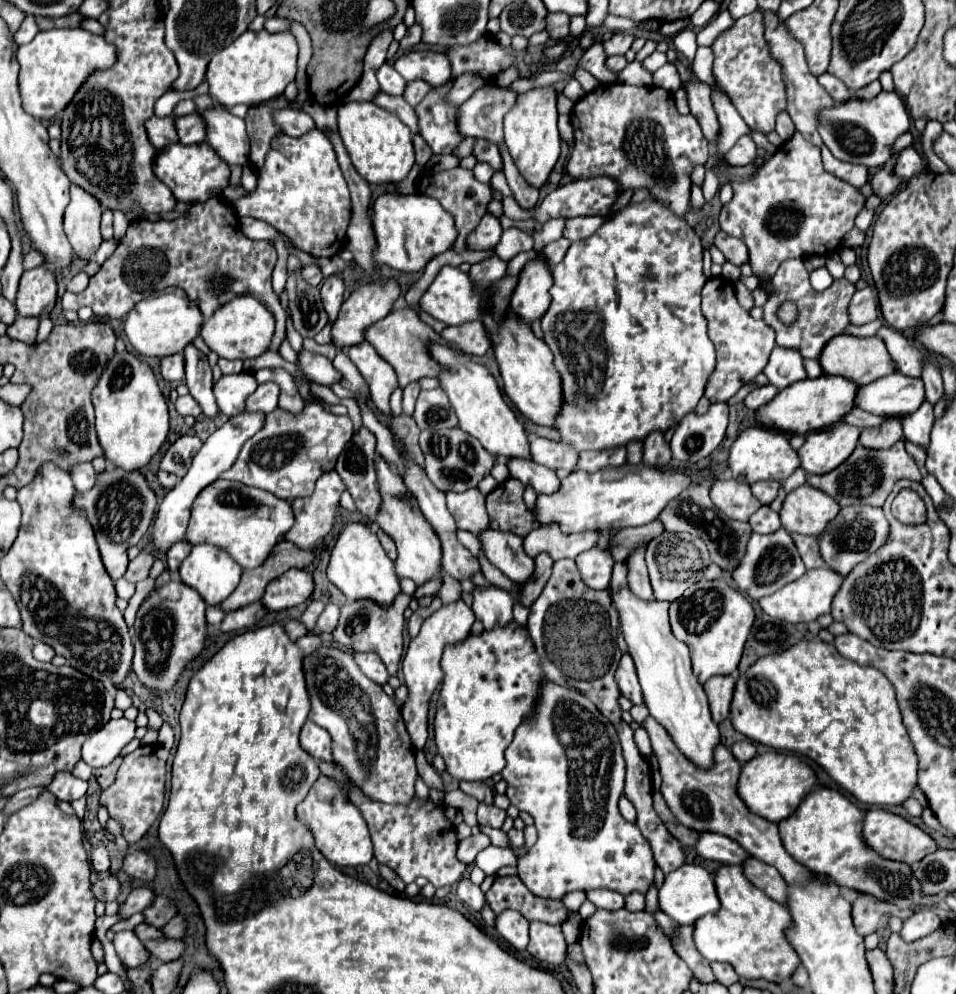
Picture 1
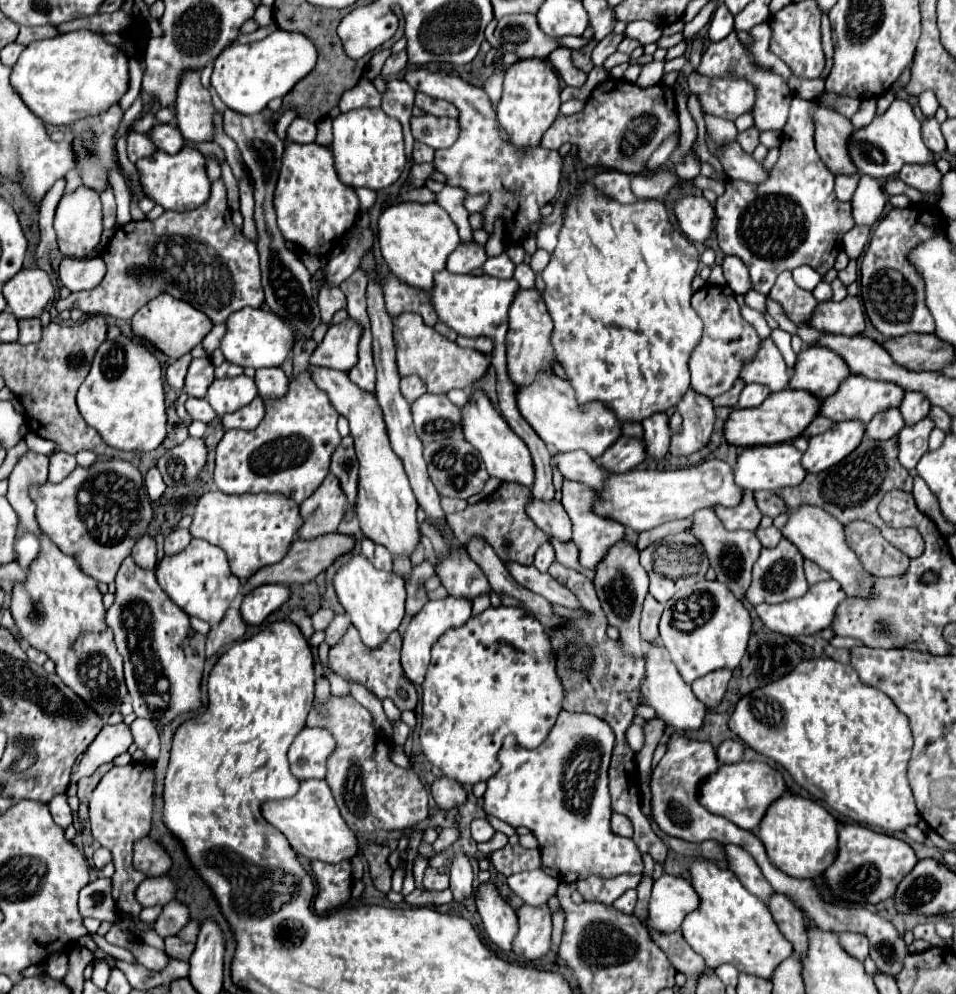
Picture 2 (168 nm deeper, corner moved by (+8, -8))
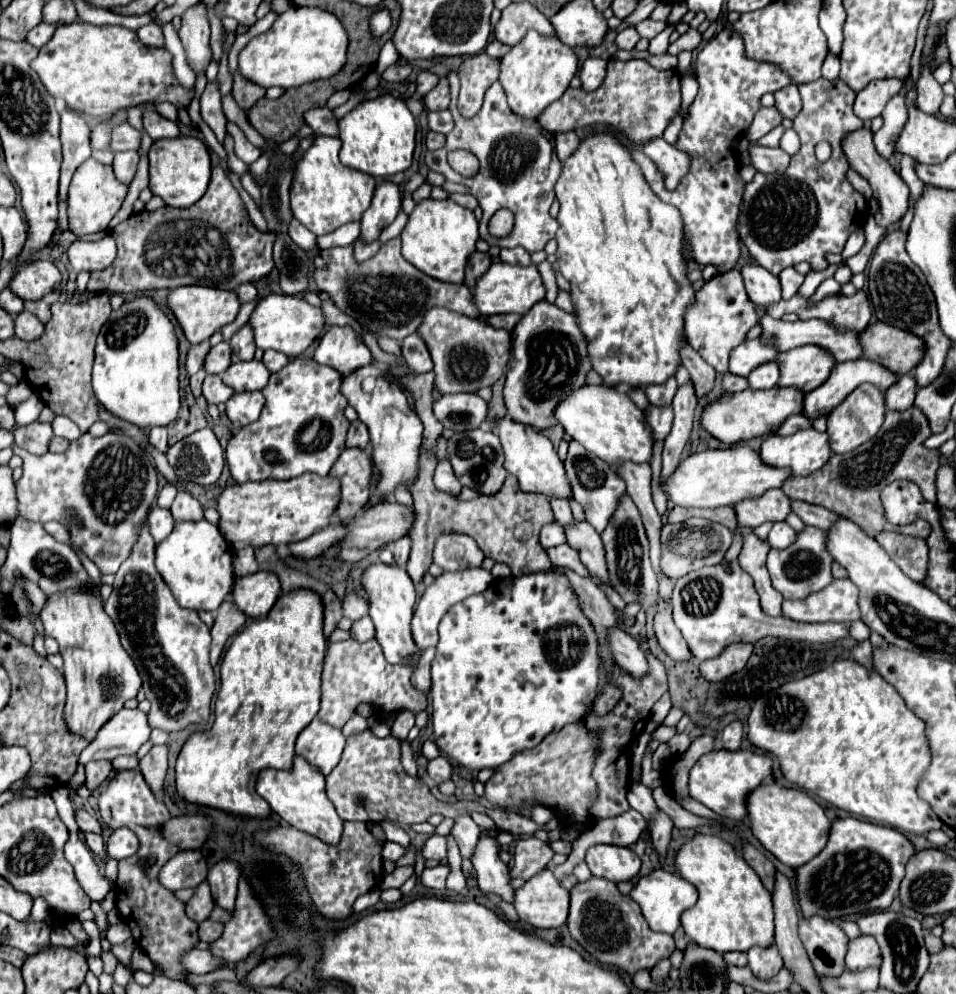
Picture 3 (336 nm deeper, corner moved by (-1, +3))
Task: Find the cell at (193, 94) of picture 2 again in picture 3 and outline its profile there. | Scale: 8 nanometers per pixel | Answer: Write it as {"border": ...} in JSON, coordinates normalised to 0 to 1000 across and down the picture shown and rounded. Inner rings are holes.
{"border":[[[205,4],[199,10],[190,14],[190,28],[188,28],[188,40],[195,52],[195,60],[203,74],[213,74],[222,60],[220,50],[220,26],[218,18],[213,14],[213,6]]]}

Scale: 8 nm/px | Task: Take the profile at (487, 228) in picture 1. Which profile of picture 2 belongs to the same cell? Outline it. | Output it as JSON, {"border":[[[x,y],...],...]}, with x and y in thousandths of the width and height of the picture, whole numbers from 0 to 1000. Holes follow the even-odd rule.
{"border":[[[499,244],[493,246],[480,246],[468,263],[468,273],[472,275],[493,275],[495,271],[501,271],[509,263],[507,251]]]}

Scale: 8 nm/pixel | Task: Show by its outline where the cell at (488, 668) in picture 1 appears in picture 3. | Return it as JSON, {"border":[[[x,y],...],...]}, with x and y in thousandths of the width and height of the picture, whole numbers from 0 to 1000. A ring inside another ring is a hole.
{"border":[[[559,575],[559,577],[548,577],[546,581],[531,579],[527,584],[517,584],[510,594],[504,598],[492,600],[485,606],[473,610],[467,620],[462,622],[460,630],[460,646],[456,650],[456,662],[452,664],[452,692],[450,692],[450,702],[452,702],[452,730],[454,730],[454,746],[460,753],[464,761],[471,765],[479,767],[481,771],[490,775],[504,775],[504,773],[521,773],[523,769],[531,767],[540,757],[559,753],[567,746],[571,738],[577,734],[586,734],[588,730],[603,726],[611,720],[613,712],[619,708],[623,700],[623,690],[626,690],[626,642],[621,638],[621,632],[617,624],[611,620],[611,616],[605,610],[605,604],[600,602],[596,588],[590,579],[584,579],[579,575]]]}

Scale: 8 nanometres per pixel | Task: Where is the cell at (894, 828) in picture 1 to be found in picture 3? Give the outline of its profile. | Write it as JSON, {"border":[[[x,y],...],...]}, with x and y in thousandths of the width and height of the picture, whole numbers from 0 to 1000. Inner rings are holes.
{"border":[[[893,821],[874,825],[864,853],[833,875],[837,918],[841,922],[856,920],[866,926],[877,926],[887,920],[929,915],[939,899],[950,863],[954,863],[956,857],[956,849],[931,831],[916,831]]]}

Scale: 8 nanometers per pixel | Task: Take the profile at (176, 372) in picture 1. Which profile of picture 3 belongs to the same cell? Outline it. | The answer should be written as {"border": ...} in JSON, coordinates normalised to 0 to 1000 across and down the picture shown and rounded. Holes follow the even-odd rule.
{"border":[[[218,342],[205,346],[205,348],[201,348],[201,350],[197,352],[197,358],[195,358],[195,372],[197,372],[199,378],[205,376],[205,374],[211,370],[211,366],[213,366],[213,358],[218,356],[218,352],[220,352]]]}

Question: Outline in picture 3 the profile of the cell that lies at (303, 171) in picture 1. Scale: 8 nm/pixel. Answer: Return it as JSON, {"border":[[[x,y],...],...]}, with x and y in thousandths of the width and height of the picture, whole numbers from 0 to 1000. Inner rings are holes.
{"border":[[[331,137],[326,147],[310,165],[310,175],[303,189],[305,213],[308,219],[331,237],[345,235],[364,223],[374,223],[381,211],[387,207],[393,189],[393,181],[387,175],[372,173],[354,161],[356,147],[358,143],[354,137]]]}

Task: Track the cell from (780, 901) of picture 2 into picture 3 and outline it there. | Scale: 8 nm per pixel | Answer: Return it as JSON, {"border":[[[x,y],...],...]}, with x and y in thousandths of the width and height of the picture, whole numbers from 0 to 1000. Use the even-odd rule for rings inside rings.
{"border":[[[837,922],[835,940],[856,980],[877,982],[885,976],[883,962],[887,944],[874,928],[866,928],[858,922]]]}

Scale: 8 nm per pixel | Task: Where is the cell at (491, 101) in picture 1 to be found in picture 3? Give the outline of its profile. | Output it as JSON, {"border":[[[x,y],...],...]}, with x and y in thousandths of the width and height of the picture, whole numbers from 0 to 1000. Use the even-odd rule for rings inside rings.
{"border":[[[469,111],[462,113],[448,113],[448,129],[452,133],[460,133],[460,135],[469,135],[475,129],[475,121],[473,115]]]}

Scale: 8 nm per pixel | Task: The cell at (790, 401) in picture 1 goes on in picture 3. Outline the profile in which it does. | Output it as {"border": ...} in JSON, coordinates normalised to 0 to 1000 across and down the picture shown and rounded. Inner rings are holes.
{"border":[[[810,388],[805,392],[782,390],[770,396],[757,396],[751,404],[743,406],[734,416],[734,431],[759,447],[770,447],[776,443],[803,439],[805,435],[812,435],[818,429],[820,421],[839,414],[839,406],[841,406],[841,394],[828,388],[826,390]]]}

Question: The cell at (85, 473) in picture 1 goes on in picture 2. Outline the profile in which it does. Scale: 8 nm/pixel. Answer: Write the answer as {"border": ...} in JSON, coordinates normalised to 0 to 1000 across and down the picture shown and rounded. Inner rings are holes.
{"border":[[[60,454],[51,460],[51,484],[66,484],[66,480],[70,480],[70,476],[74,476],[74,472],[78,472],[81,464],[74,456],[68,454]]]}

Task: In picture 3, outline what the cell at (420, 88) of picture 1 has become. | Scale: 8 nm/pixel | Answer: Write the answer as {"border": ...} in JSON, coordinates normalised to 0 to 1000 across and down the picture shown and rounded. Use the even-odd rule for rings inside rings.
{"border":[[[462,76],[460,82],[450,91],[450,95],[444,97],[444,107],[446,107],[446,111],[467,111],[469,105],[471,105],[469,80]]]}

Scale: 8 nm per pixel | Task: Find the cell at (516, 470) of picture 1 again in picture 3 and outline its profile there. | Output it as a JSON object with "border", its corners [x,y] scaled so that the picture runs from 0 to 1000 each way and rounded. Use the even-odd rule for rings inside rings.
{"border":[[[600,523],[598,529],[594,529],[592,541],[594,547],[605,553],[607,563],[615,569],[619,579],[626,579],[636,588],[636,577],[634,577],[634,565],[632,565],[632,549],[628,543],[628,537],[611,523]]]}

